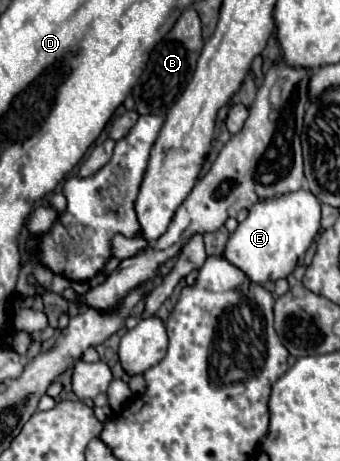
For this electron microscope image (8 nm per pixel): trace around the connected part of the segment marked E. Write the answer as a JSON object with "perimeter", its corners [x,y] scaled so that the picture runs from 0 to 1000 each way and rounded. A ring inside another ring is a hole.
{"perimeter":[[[876,412],[865,421],[841,421],[841,430],[806,430],[806,438],[753,438],[735,451],[729,473],[676,508],[653,555],[753,616],[776,616],[788,607],[806,612],[847,603],[865,590],[876,560],[906,542],[935,503],[941,438],[924,421]]]}

